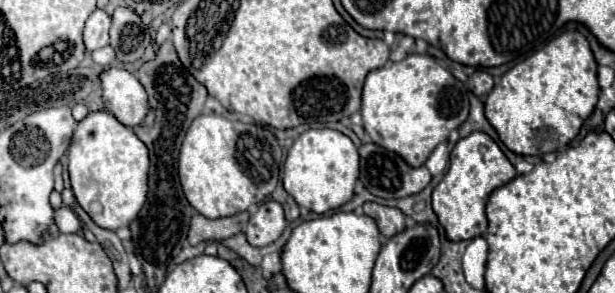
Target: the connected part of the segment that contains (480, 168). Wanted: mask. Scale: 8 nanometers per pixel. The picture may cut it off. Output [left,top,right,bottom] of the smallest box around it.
[433,131,515,239]

